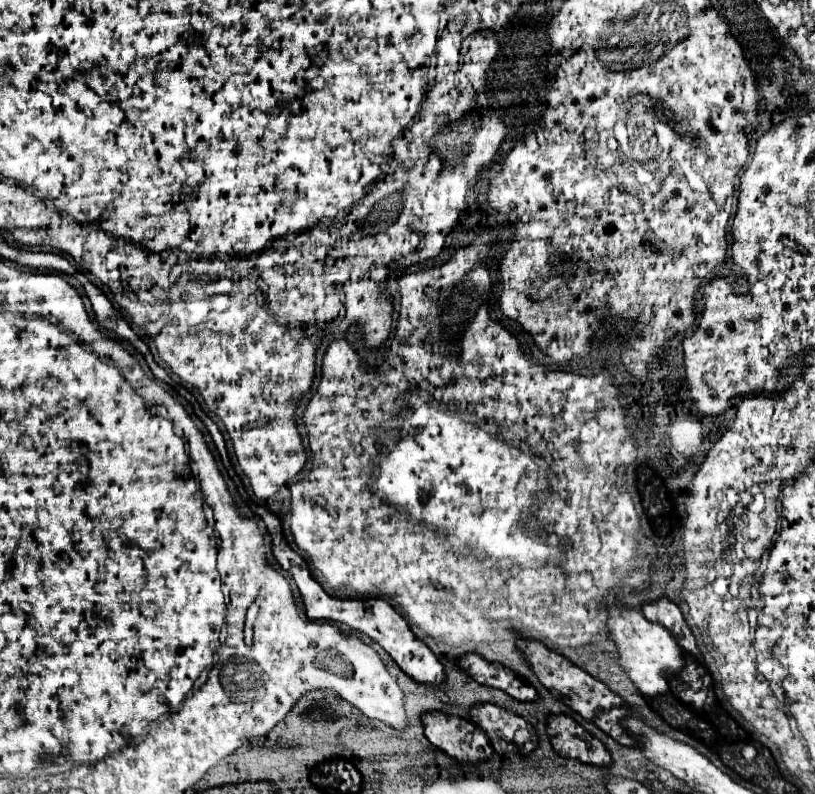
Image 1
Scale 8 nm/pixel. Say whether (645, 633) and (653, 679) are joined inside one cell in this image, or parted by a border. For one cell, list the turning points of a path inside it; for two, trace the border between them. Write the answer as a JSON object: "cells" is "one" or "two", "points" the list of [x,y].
{"cells":"one","points":[[645,664]]}

